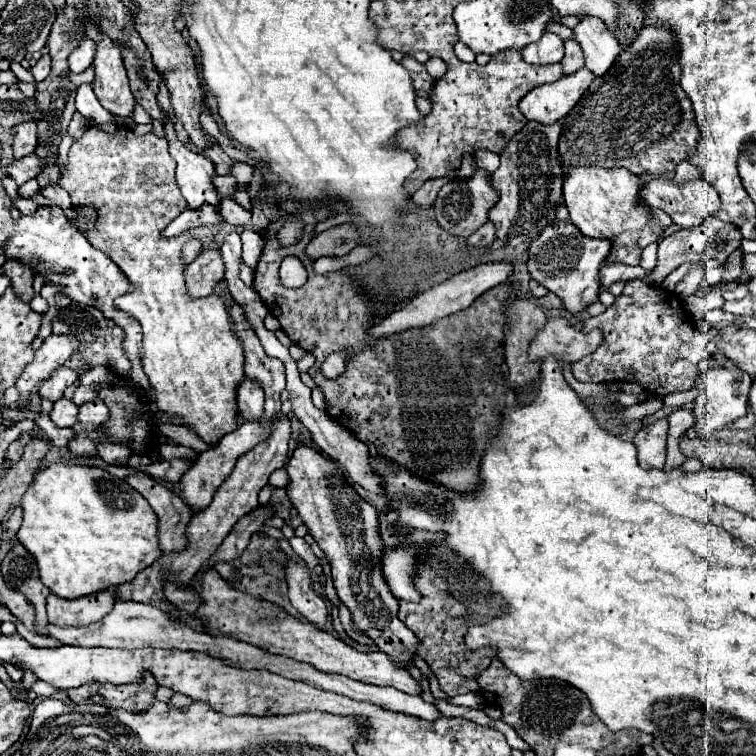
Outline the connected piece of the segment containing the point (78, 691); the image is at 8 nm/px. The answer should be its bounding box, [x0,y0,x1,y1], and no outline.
[68,684,96,702]

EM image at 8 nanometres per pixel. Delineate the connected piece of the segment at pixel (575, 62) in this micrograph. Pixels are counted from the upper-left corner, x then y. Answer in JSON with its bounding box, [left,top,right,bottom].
[560,38,584,74]

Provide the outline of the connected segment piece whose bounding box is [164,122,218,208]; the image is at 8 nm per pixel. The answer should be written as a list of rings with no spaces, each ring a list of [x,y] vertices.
[[[164,122],[164,130],[170,146],[170,156],[176,160],[178,188],[184,194],[188,208],[200,208],[204,202],[218,206],[218,196],[212,184],[212,176],[216,174],[212,162],[182,146],[182,142],[176,138],[172,122]]]

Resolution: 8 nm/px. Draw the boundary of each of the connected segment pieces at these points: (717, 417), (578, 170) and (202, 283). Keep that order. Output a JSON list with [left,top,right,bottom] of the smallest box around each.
[[696,366,752,438],[564,166,672,264],[188,248,226,296]]

